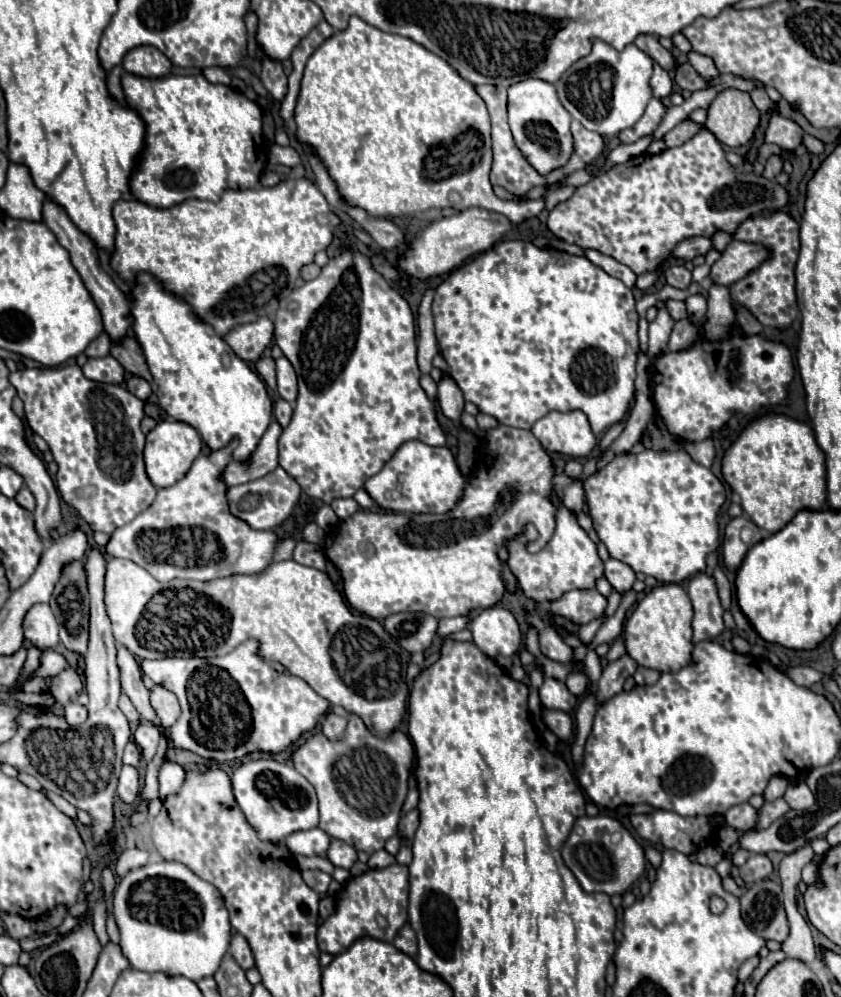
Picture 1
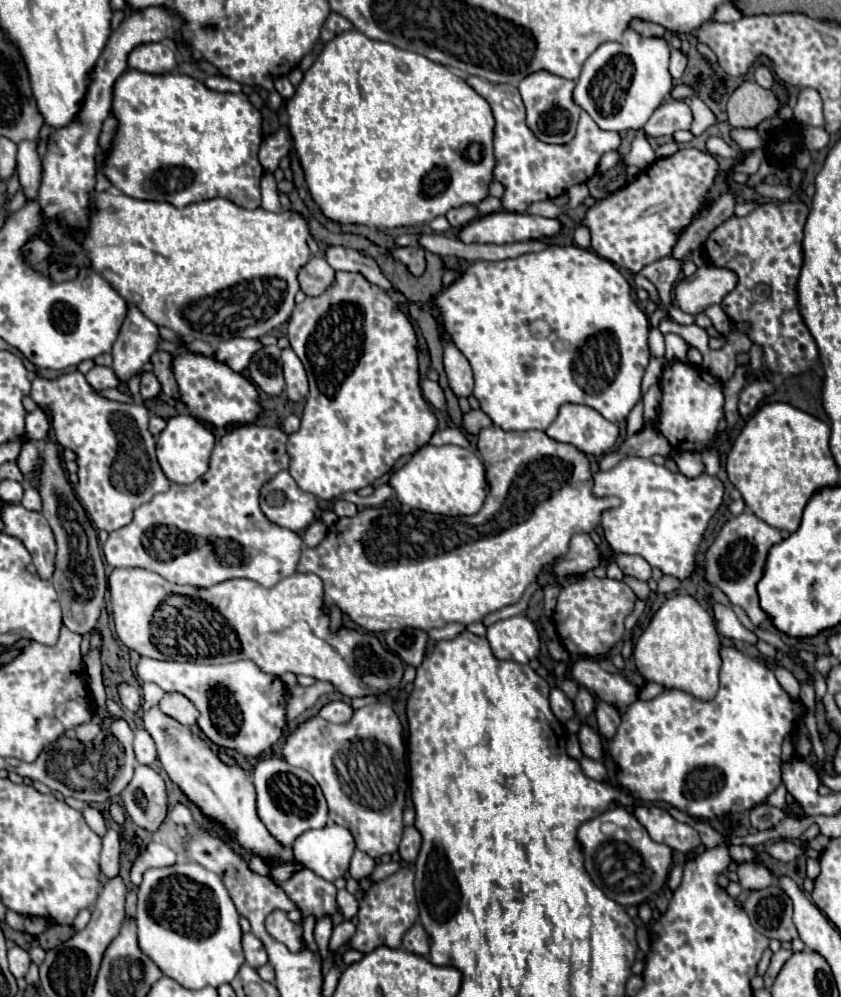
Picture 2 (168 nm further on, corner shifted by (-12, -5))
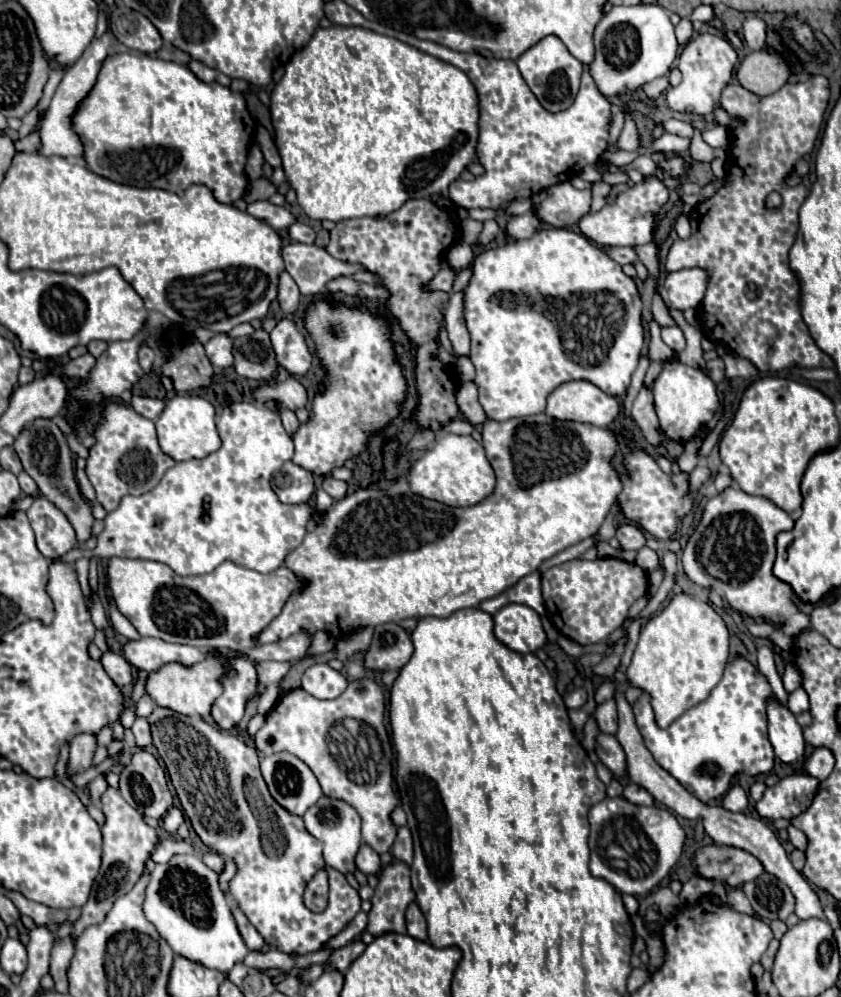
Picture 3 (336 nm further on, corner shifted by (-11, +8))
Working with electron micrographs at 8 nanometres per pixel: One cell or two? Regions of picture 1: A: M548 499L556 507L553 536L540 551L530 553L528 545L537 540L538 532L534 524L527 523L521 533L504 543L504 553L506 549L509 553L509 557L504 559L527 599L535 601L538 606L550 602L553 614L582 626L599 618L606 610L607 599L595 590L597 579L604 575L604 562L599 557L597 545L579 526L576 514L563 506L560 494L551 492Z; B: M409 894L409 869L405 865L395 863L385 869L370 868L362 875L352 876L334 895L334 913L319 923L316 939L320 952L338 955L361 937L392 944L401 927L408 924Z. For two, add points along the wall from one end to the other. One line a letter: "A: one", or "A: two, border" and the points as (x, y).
A: two, border (594, 590), (568, 590), (550, 602)
B: one

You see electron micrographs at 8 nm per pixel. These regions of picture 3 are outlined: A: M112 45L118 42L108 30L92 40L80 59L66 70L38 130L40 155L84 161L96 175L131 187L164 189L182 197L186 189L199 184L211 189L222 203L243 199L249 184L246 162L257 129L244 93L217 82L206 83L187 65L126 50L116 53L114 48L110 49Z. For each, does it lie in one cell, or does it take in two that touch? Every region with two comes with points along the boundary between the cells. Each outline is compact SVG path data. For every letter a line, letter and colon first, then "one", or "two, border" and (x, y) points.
A: two, border (112, 50), (103, 61), (93, 86), (72, 118), (72, 128), (82, 143), (84, 160)

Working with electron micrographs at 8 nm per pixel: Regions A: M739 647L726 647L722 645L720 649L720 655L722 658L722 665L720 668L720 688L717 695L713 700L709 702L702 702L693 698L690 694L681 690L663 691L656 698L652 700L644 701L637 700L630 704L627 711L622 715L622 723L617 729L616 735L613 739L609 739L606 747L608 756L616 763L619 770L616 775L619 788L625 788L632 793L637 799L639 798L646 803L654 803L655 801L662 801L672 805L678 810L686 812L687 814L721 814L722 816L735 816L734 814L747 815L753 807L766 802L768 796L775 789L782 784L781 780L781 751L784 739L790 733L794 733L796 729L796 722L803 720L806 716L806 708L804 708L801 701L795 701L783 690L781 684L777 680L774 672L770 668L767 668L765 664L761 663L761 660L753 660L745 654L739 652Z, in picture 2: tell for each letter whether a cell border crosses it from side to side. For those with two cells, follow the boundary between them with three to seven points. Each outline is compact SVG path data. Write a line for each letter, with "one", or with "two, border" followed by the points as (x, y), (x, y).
A: one

